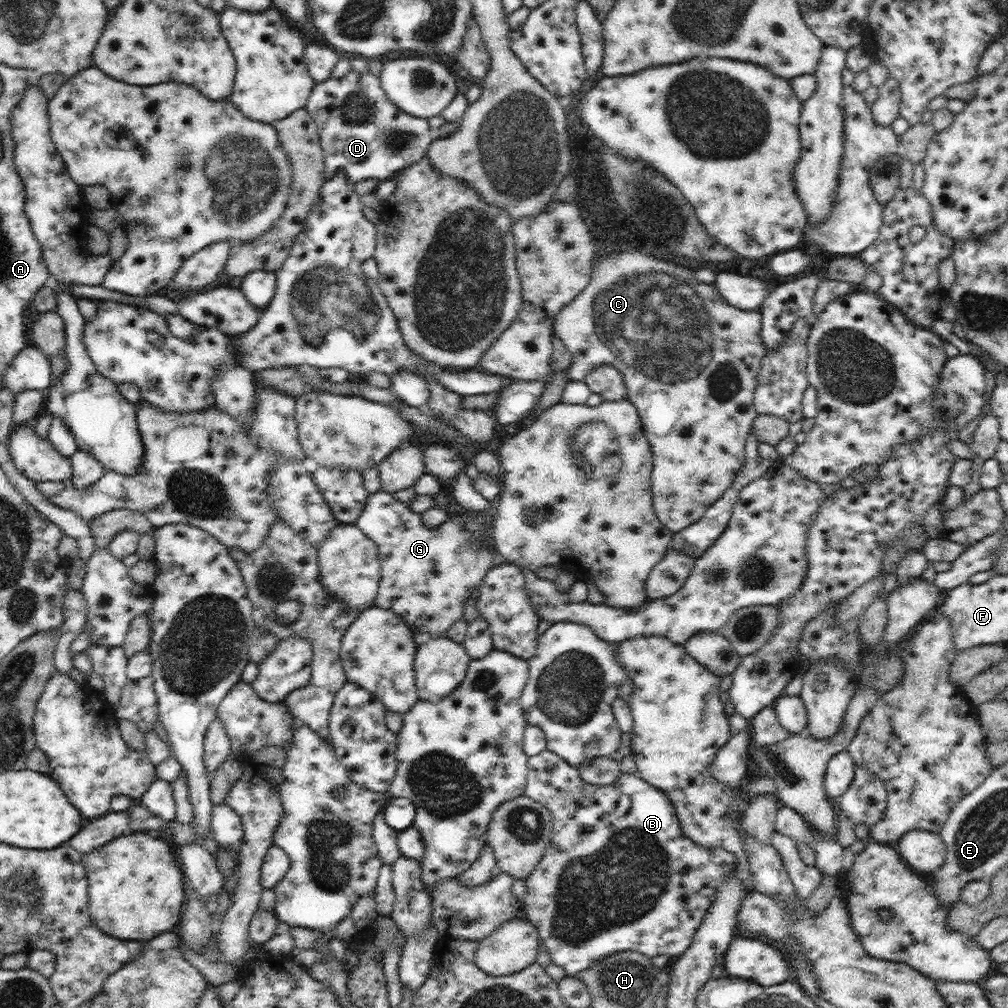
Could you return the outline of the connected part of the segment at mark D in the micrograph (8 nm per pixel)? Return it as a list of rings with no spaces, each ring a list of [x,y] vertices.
[[[351,69],[342,78],[331,76],[328,80],[316,84],[308,98],[305,110],[310,113],[319,131],[327,180],[340,175],[354,185],[367,178],[377,178],[380,182],[386,179],[396,179],[402,170],[426,156],[436,136],[429,129],[427,118],[412,116],[388,100],[378,75],[370,72],[360,74]]]

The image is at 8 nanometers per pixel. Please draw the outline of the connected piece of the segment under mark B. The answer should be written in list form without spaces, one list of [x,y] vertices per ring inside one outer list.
[[[543,750],[536,756],[529,756],[527,762],[528,772],[524,795],[529,796],[534,802],[539,802],[548,807],[553,816],[553,829],[550,835],[550,844],[537,867],[527,876],[526,894],[521,898],[521,912],[537,929],[542,948],[549,954],[552,963],[562,966],[567,976],[578,977],[582,971],[598,964],[606,956],[616,952],[637,951],[650,959],[655,956],[666,955],[672,960],[682,955],[694,941],[698,926],[714,902],[718,887],[725,878],[733,874],[738,866],[738,858],[733,852],[725,848],[708,848],[700,846],[683,835],[679,818],[676,816],[675,806],[671,800],[655,786],[642,780],[637,774],[623,772],[621,777],[610,786],[598,786],[586,782],[577,768],[572,768],[566,760],[551,750]]]

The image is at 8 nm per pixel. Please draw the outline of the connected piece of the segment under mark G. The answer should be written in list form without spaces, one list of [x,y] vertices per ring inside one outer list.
[[[383,490],[370,493],[366,508],[355,525],[376,544],[381,562],[381,580],[374,604],[394,611],[406,624],[418,632],[436,633],[447,631],[458,619],[464,619],[464,601],[470,592],[484,582],[491,567],[500,560],[490,536],[486,536],[485,519],[481,514],[458,512],[436,528],[426,526],[421,514],[413,512],[406,503]]]

